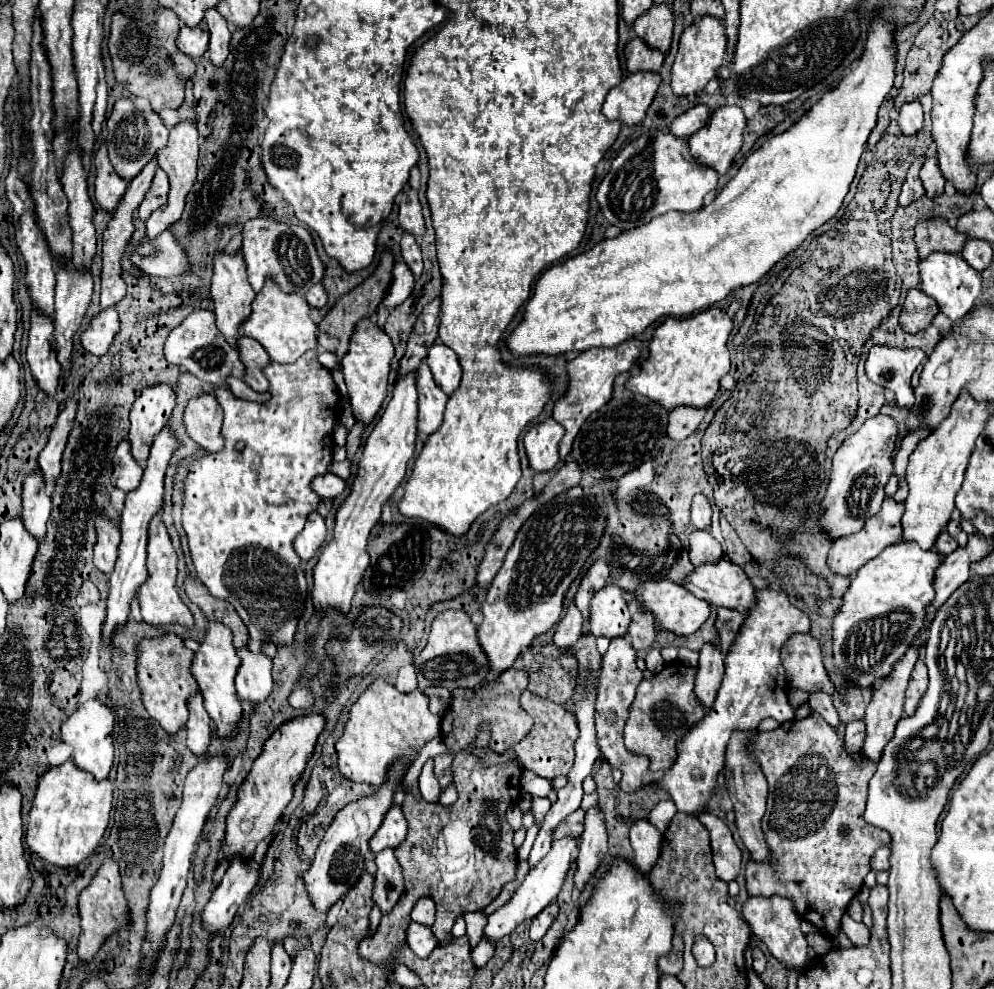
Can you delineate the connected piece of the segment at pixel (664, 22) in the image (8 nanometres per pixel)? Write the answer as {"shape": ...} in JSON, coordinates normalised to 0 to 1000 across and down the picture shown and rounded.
{"shape":[[[666,3],[656,5],[654,13],[648,13],[648,17],[644,17],[636,29],[652,48],[672,56],[676,43],[676,27],[678,27],[676,9]]]}

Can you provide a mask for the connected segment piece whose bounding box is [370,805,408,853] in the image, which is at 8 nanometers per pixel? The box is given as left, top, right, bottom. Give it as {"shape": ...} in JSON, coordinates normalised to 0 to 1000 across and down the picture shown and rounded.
{"shape":[[[394,814],[392,820],[388,822],[382,838],[376,842],[374,850],[372,850],[372,858],[376,862],[384,860],[384,858],[398,858],[406,846],[408,846],[408,828],[406,828],[406,822],[404,822],[404,816],[402,814]]]}

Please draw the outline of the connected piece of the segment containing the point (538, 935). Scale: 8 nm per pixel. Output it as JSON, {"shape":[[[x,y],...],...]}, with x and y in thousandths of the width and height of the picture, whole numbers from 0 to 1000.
{"shape":[[[561,913],[551,915],[541,927],[537,927],[537,931],[535,931],[535,935],[533,935],[533,949],[535,949],[535,951],[545,949],[545,947],[549,945],[549,941],[553,939],[555,931],[559,929],[559,925],[561,925]]]}

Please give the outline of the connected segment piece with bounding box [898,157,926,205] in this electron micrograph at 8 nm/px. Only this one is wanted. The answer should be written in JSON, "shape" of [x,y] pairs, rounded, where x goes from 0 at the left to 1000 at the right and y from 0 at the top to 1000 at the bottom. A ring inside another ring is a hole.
{"shape":[[[924,159],[924,161],[915,167],[915,171],[913,171],[913,175],[911,175],[911,183],[909,183],[909,187],[907,187],[907,195],[905,195],[905,199],[903,199],[903,205],[905,205],[905,207],[913,207],[915,203],[922,203],[924,199],[930,197],[928,183],[926,183],[926,179],[924,179],[924,173],[928,171],[930,163],[932,163],[932,159]]]}

